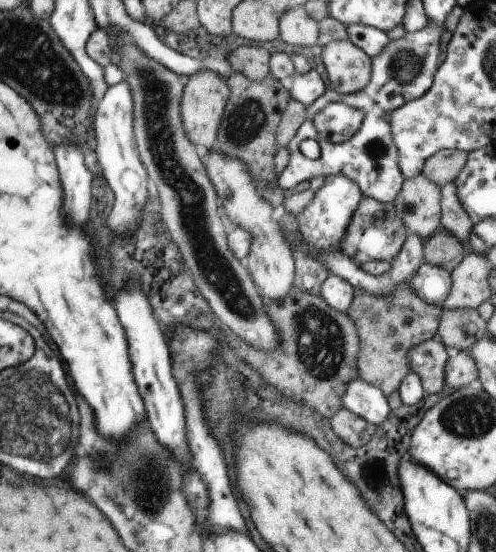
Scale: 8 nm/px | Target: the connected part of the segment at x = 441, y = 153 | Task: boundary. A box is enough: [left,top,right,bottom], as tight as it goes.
[420,150,468,188]

